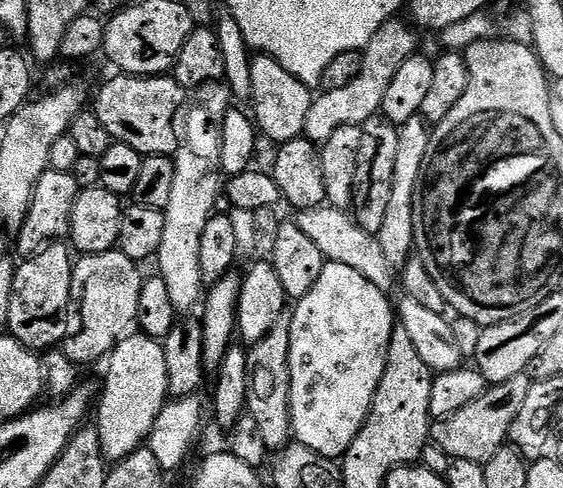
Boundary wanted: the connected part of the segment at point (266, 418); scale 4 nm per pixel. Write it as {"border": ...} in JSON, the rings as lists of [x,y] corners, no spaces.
{"border":[[[283,315],[260,339],[260,343],[250,350],[248,359],[248,395],[246,396],[246,413],[256,419],[256,428],[264,438],[267,450],[282,451],[291,444],[290,431],[290,371],[288,369],[288,351],[292,347],[290,338],[290,317]]]}

